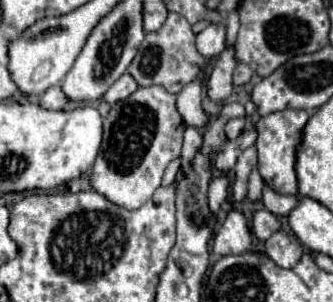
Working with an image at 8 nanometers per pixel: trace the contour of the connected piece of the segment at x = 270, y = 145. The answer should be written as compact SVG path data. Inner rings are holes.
M277 111L267 117L261 117L255 123L255 129L259 133L257 137L257 151L259 151L259 173L267 187L281 195L297 195L297 175L295 175L295 147L301 139L301 129L305 127L309 115L305 111Z

